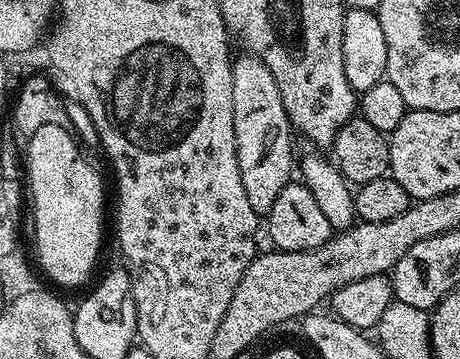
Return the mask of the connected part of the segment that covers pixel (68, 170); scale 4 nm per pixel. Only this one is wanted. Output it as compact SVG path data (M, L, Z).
M45 124L45 128L37 128L27 139L27 182L31 185L31 210L35 213L35 254L43 265L43 270L59 286L79 286L91 274L95 261L99 258L99 245L103 242L103 182L99 174L83 159L79 146L75 143L74 133L65 128L57 128L57 124Z

